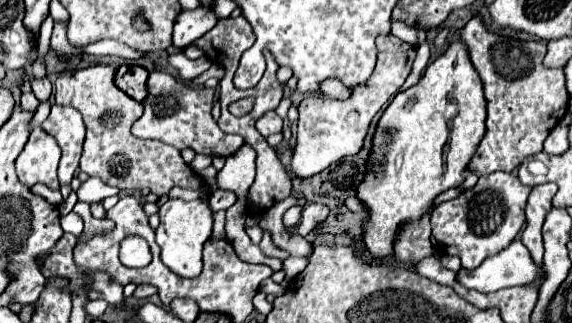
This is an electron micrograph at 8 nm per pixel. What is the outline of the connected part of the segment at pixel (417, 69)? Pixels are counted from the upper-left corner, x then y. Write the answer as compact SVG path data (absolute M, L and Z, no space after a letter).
M424 41L416 51L416 58L412 65L412 70L409 76L407 77L403 86L399 89L399 92L403 92L414 86L418 83L421 78L423 71L425 70L426 66L428 65L429 58L430 58L430 51L431 47L427 41Z

